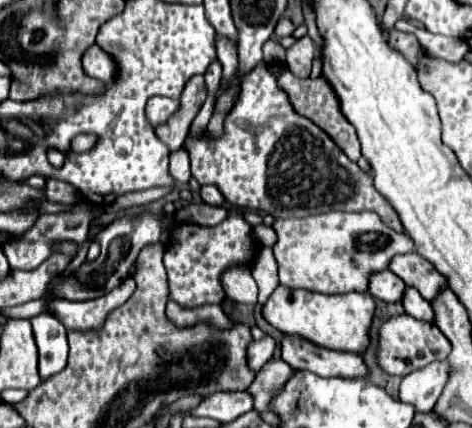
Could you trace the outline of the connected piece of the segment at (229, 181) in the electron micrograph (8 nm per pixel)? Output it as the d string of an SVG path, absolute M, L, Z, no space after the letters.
M259 63L243 81L241 97L225 117L225 133L221 139L207 141L205 135L199 139L187 139L185 147L191 157L191 173L199 185L215 185L225 201L233 207L255 209L273 217L307 217L329 211L373 211L391 229L405 233L397 211L377 193L371 173L361 171L357 163L351 163L345 153L333 143L333 139L317 129L315 123L297 115L287 95L277 87L277 79L265 63Z

